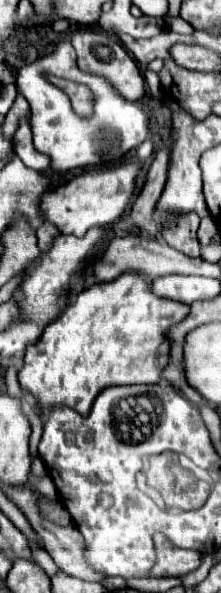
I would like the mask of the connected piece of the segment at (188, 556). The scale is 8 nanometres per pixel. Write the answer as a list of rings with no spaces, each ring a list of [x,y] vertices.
[[[154,535],[156,547],[156,565],[150,571],[150,577],[184,577],[190,571],[196,571],[202,563],[202,555],[196,551],[186,551],[174,547],[164,535]]]

